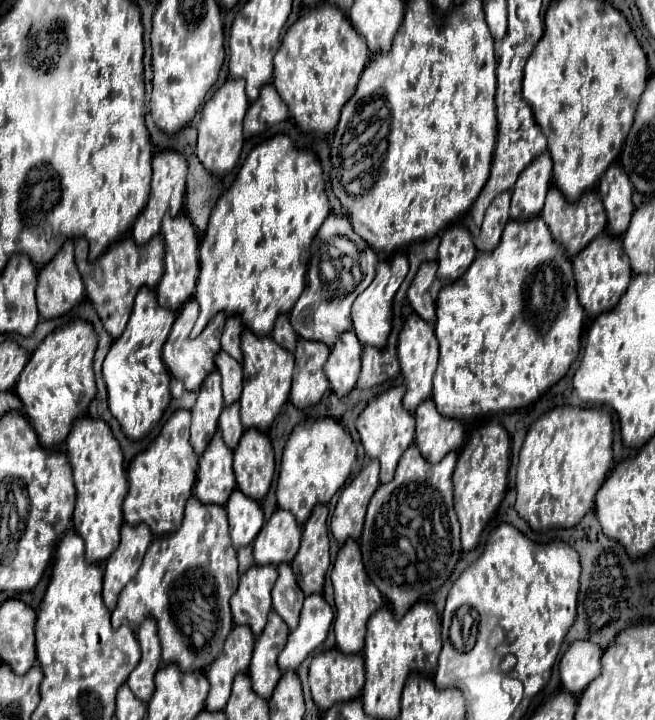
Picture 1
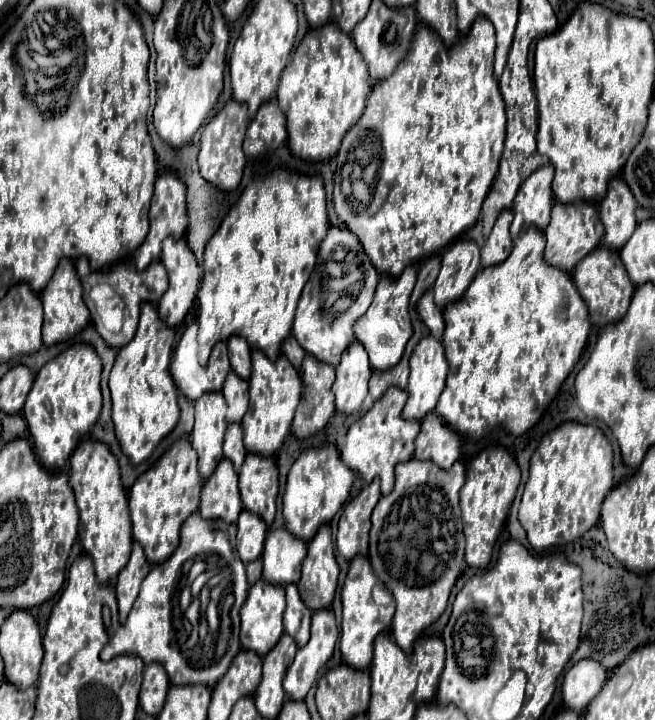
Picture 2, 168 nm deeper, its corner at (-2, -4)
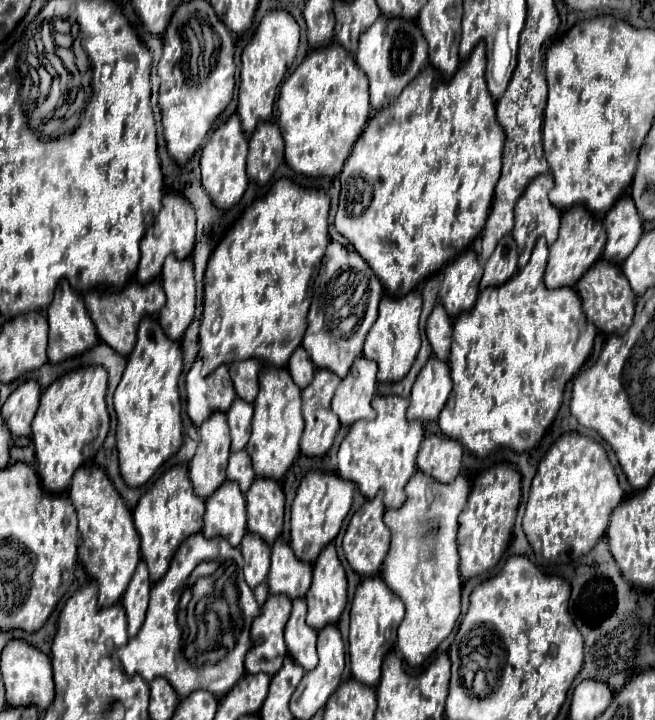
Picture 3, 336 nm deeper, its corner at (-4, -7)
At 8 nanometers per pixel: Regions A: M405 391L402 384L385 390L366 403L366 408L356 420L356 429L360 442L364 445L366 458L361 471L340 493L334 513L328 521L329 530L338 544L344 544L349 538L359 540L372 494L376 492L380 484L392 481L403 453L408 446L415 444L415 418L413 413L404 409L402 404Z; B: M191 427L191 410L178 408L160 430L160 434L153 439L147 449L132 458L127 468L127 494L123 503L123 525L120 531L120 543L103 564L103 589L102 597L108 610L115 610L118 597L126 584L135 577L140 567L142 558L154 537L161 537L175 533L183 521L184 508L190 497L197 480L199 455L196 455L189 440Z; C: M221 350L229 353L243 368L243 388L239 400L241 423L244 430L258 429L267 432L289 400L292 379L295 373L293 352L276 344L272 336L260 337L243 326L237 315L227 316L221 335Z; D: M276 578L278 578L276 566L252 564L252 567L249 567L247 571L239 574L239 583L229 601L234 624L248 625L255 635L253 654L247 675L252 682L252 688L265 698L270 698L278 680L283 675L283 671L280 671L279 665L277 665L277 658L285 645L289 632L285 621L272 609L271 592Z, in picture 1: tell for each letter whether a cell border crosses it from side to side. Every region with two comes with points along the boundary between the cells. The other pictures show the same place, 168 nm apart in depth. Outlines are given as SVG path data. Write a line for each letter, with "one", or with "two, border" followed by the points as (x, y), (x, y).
A: two, border (366, 457), (374, 458), (379, 464), (378, 480), (381, 483)
B: two, border (124, 522), (131, 524), (145, 523), (154, 536)
C: two, border (244, 327), (240, 335), (241, 362)
D: two, border (272, 609), (267, 613), (263, 628), (255, 636)

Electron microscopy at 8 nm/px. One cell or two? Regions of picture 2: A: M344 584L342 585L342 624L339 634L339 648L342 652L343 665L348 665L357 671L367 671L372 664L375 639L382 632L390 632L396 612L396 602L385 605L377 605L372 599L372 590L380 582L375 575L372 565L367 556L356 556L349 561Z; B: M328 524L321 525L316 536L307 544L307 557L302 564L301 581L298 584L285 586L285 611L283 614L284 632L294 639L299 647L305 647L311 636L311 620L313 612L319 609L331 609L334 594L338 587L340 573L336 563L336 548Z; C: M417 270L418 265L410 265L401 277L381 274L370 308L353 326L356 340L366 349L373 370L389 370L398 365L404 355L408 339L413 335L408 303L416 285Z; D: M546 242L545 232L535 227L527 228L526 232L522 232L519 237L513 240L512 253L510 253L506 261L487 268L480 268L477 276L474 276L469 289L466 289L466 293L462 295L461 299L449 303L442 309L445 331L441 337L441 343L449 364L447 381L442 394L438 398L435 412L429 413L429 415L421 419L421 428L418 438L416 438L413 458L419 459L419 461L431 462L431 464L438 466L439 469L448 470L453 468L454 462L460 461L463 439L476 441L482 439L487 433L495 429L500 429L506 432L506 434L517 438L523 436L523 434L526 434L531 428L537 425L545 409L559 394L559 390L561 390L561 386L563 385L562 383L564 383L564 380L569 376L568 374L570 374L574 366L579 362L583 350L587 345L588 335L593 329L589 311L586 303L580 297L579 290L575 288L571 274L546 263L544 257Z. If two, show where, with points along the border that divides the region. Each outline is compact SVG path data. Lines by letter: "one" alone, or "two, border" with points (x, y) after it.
A: one
B: two, border (297, 584), (302, 602), (312, 612)
C: one
D: two, border (434, 412), (448, 425), (462, 439)

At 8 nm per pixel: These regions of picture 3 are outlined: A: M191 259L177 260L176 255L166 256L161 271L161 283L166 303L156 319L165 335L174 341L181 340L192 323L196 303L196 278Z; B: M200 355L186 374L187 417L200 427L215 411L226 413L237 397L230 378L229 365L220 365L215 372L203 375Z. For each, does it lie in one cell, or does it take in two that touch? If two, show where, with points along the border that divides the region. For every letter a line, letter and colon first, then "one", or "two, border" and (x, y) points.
A: one
B: one

